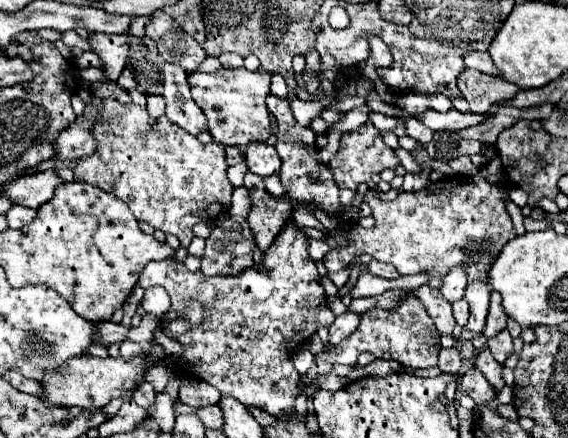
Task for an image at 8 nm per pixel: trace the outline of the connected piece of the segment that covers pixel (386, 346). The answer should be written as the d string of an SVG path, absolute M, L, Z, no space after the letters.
M415 297L405 299L401 303L401 307L395 309L395 311L371 309L371 311L363 313L361 325L345 341L341 341L337 347L333 347L329 351L323 351L323 353L315 355L315 365L305 375L301 375L301 379L297 383L297 393L301 391L301 385L305 387L307 383L313 383L317 377L327 375L331 371L331 363L355 365L357 357L365 351L373 353L379 359L393 359L393 361L397 361L405 367L425 369L425 367L437 365L441 345L439 345L439 333L433 325L431 317L425 313L423 305L419 301L415 301Z

